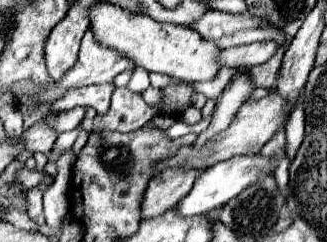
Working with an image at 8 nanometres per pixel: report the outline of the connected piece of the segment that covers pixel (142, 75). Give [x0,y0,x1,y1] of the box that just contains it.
[128,67,150,93]

